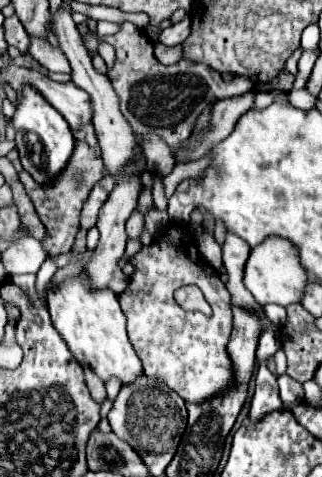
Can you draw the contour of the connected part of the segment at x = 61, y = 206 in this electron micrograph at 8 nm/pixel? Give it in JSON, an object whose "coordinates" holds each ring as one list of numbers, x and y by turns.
{"coordinates":[[77,142,75,156,71,156,71,164,67,164,67,168,65,168,63,176,59,178,59,184,55,184,55,188,39,188,39,184,35,184,25,170,19,174,29,198,33,198,33,206,35,206,35,210,39,214,39,220,47,228,49,238,43,240,43,246,45,246,47,252,53,252,53,254,69,252,69,248,75,242,75,234,79,232,81,206,83,206,87,194,91,192,91,188,103,178,101,172,103,172,101,158,97,158,93,154,93,150,85,142]]}

